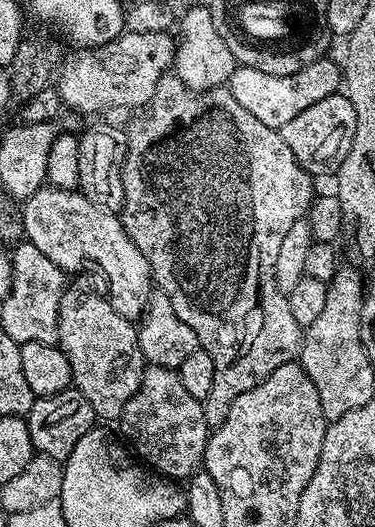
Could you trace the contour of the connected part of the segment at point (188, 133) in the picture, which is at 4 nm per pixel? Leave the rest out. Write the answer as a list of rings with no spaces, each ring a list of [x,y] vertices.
[[[167,74],[160,78],[154,88],[149,104],[141,113],[142,120],[135,122],[126,132],[126,157],[122,163],[122,185],[124,186],[124,203],[120,209],[120,219],[128,238],[136,242],[140,254],[148,258],[150,275],[157,291],[168,294],[168,302],[172,302],[172,310],[176,310],[176,318],[188,326],[198,339],[198,347],[208,350],[212,362],[216,366],[216,374],[212,381],[212,394],[202,401],[207,428],[213,430],[221,426],[228,415],[229,407],[238,395],[247,393],[258,386],[282,363],[293,361],[299,355],[302,346],[304,329],[292,318],[292,310],[288,310],[286,296],[274,280],[276,254],[280,254],[280,242],[284,242],[284,234],[292,227],[292,222],[303,219],[310,211],[310,204],[316,195],[315,177],[304,171],[300,162],[292,158],[292,150],[288,150],[288,142],[284,142],[281,131],[264,126],[232,98],[229,87],[213,88],[207,92],[193,92],[180,82],[180,78]]]

